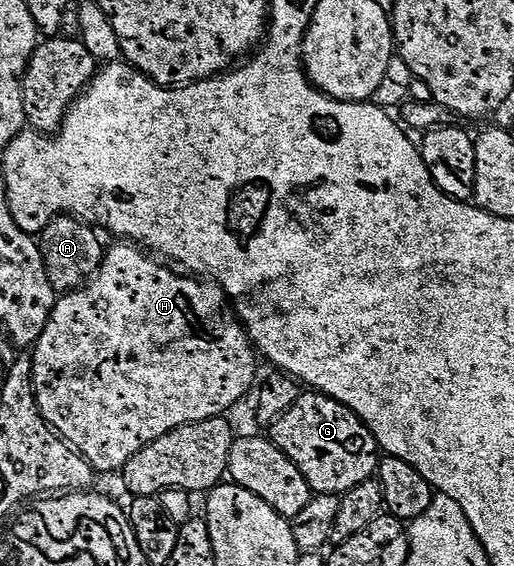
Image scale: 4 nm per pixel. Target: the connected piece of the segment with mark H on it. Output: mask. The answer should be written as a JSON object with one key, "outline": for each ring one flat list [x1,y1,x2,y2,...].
{"outline":[[122,240,114,245,118,246,112,247,111,250,109,247,103,253,98,273,90,279,87,285,83,286,81,290,71,290,69,294,61,295,55,301,52,316,48,320,44,332,32,347,34,395,38,401,38,411,41,412,42,419,50,425,50,429,58,437,65,438,99,475,110,474,113,470,114,473,121,471,133,454,140,452,148,444,160,440,160,436,171,434,176,428,187,426,189,422,223,417,230,412,226,410,232,409,249,390,251,393,256,382,254,373,258,370,259,362,254,345,250,343,246,329,242,327,242,321,238,319,230,299,226,297,221,286,210,280,199,280,197,277,187,276,185,273,163,264,157,257,143,252,137,245,131,244,129,241]]}

